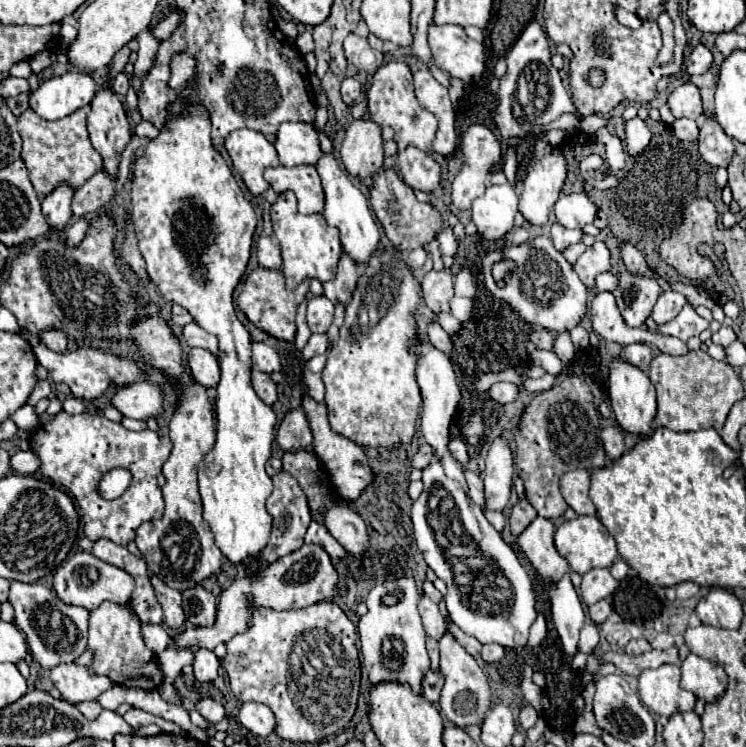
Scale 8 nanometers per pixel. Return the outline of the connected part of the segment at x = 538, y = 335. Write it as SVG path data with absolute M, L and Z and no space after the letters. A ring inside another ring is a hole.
M537 328L533 334L531 334L531 340L537 344L537 348L541 350L553 350L553 334L545 328Z

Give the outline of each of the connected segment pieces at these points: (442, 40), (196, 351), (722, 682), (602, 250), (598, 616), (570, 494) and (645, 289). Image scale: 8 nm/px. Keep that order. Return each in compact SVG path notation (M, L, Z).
M429 26L429 48L435 64L453 78L473 82L485 70L483 44L471 40L461 26Z
M191 348L187 354L189 360L189 368L193 378L205 386L205 388L215 388L219 384L219 376L221 376L221 368L217 358L203 348Z
M691 652L681 662L681 686L691 690L697 698L711 702L723 694L727 686L727 674L721 666Z
M595 242L593 246L589 246L577 260L575 264L575 272L581 278L581 282L587 288L595 286L595 276L601 272L607 272L611 268L611 256L609 250L603 242Z
M603 598L603 600L599 600L599 602L595 602L595 604L589 606L589 616L591 616L591 620L595 624L601 624L601 622L605 622L605 618L609 616L611 610L613 610L611 600L609 598Z
M589 470L565 472L559 480L559 488L561 488L561 494L563 494L565 502L577 514L585 514L585 516L595 514L595 506L587 496L587 492L589 492Z
M625 272L625 276L619 274L619 284L611 294L617 300L623 320L629 326L643 326L661 294L661 288L655 274L643 276Z

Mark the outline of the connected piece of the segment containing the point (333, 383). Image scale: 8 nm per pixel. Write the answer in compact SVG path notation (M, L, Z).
M379 248L357 280L339 340L329 350L323 370L333 432L373 448L393 448L413 438L421 394L415 380L417 356L409 348L417 342L415 310L419 302L419 284L405 254L397 248Z

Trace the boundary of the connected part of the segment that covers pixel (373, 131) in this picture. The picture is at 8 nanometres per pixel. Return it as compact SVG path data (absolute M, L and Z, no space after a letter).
M353 120L345 132L339 152L345 170L353 178L373 178L383 170L381 128L371 120Z

